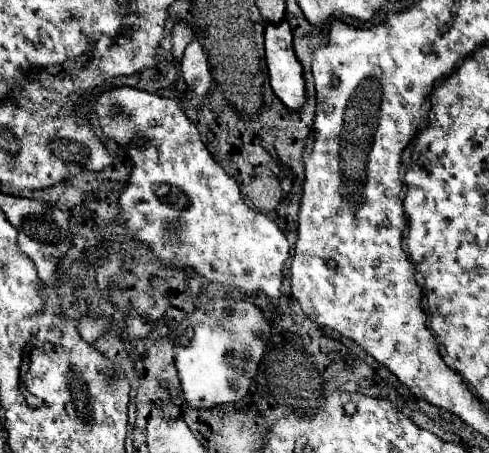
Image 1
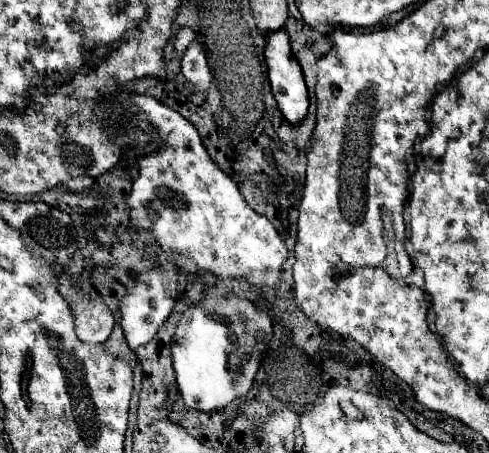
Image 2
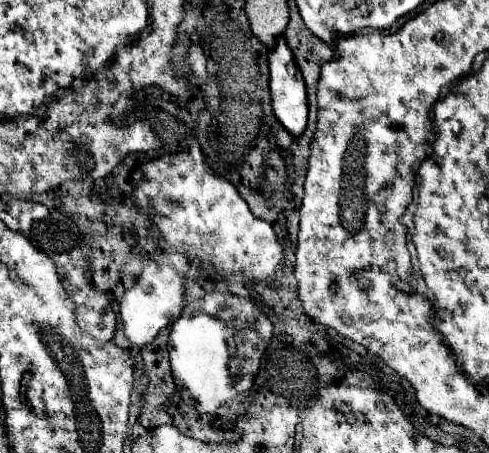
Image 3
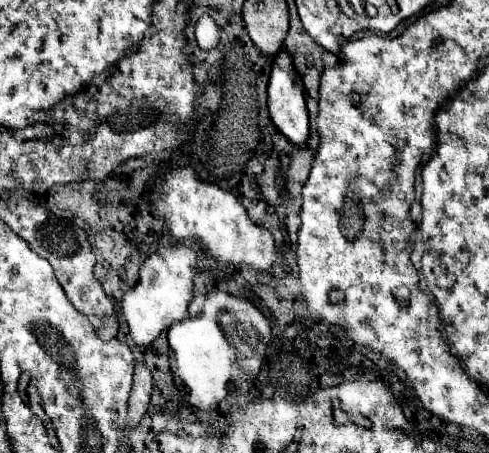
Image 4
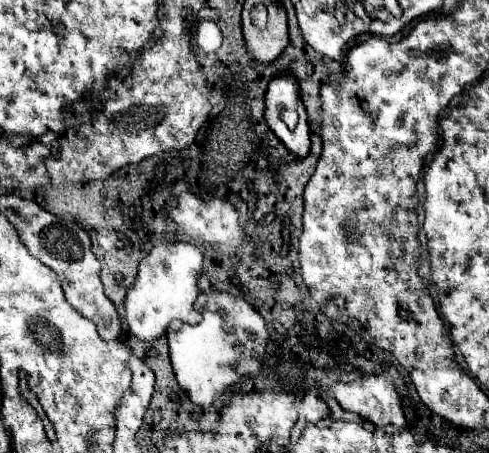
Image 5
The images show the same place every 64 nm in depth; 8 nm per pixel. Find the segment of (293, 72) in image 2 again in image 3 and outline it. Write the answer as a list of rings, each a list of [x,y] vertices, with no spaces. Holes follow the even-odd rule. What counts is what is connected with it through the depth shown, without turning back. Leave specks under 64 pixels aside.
[[[278,36],[276,44],[268,52],[268,64],[270,64],[270,94],[272,94],[272,108],[276,118],[282,122],[282,126],[290,134],[302,134],[308,120],[308,100],[306,100],[306,86],[302,72],[298,64],[294,62],[292,50],[288,48],[284,36]]]

